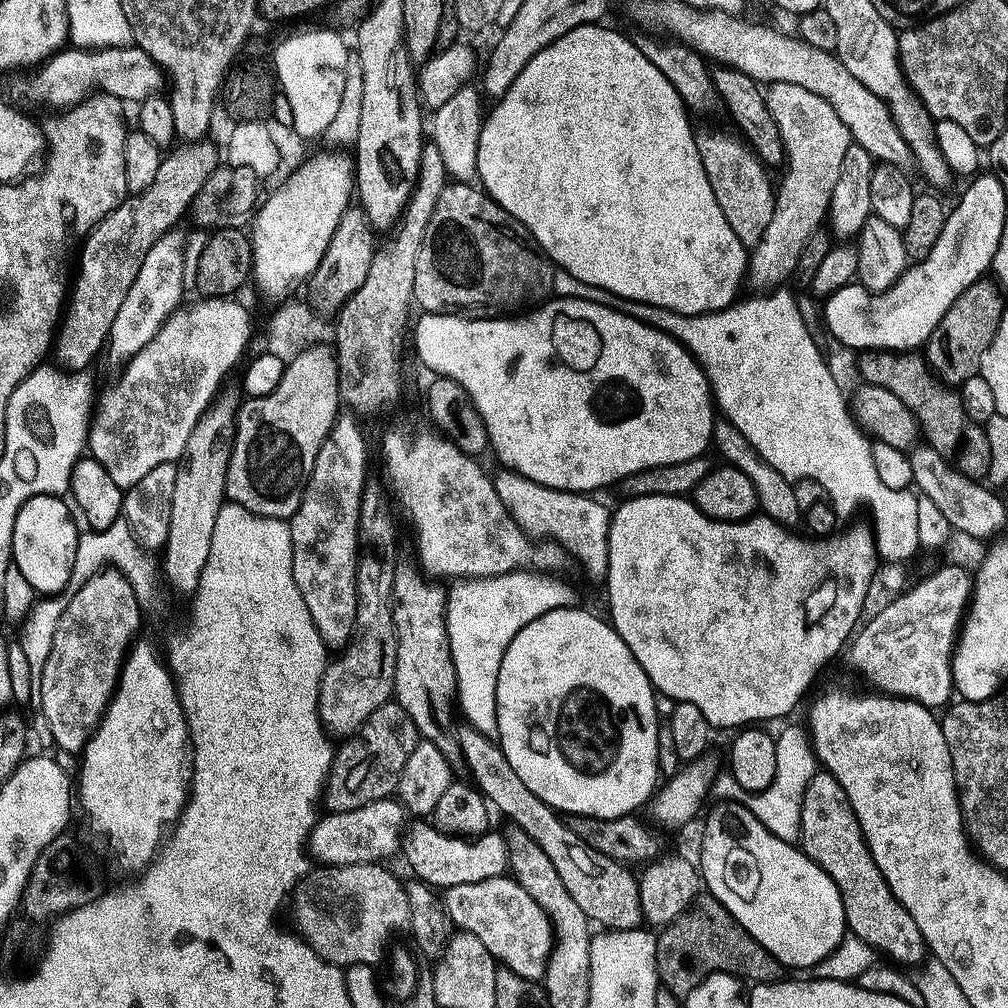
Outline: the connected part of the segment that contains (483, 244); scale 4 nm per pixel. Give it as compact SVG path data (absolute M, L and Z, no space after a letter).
M459 182L449 183L448 187L442 190L442 198L438 198L438 207L434 210L434 218L430 218L430 226L426 226L426 238L422 242L422 250L418 254L418 270L414 278L414 300L417 305L424 307L425 313L434 316L461 316L467 320L499 320L501 318L515 318L529 310L535 310L553 299L555 290L555 276L557 267L545 256L536 239L529 234L526 226L518 222L502 206L493 202L487 192L472 184L461 184Z

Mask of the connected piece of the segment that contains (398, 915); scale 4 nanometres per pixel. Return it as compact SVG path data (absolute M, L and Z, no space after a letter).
M383 863L359 864L345 868L324 866L319 870L321 872L313 871L294 893L290 912L292 908L292 916L296 919L295 931L322 959L338 968L347 970L359 964L380 966L383 960L385 963L394 944L392 939L399 932L407 933L412 922L405 881L400 881Z

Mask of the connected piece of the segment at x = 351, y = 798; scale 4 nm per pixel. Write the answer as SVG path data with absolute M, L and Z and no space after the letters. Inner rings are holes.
M390 702L382 706L382 710L374 710L363 730L351 737L345 743L348 745L336 753L322 797L327 811L335 814L362 810L362 806L393 799L400 790L402 770L406 770L410 754L414 754L421 743L422 737L414 718L400 704Z

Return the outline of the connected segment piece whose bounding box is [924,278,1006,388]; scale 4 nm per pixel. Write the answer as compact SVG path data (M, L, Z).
M985 278L970 287L946 312L946 317L935 328L924 350L929 368L941 383L960 388L964 383L981 375L982 360L989 351L1006 315L1001 287Z

